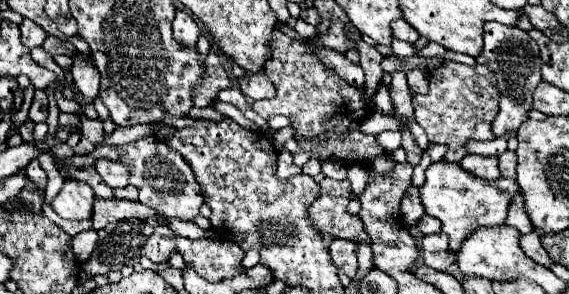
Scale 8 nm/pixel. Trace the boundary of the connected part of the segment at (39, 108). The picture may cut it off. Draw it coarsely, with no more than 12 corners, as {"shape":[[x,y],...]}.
{"shape":[[38,89],[30,107],[30,121],[46,121],[46,91]]}

